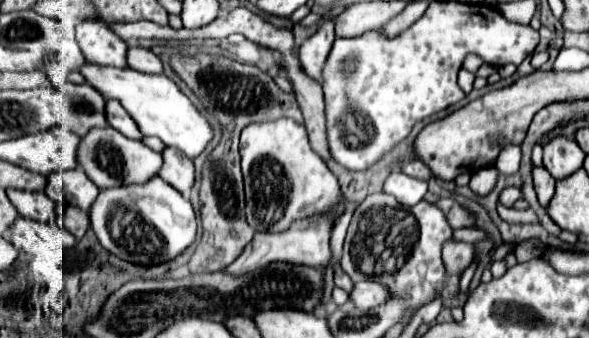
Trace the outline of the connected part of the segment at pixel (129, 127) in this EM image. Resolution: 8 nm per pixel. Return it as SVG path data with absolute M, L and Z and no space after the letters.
M109 99L109 101L107 101L105 113L107 113L109 123L111 123L113 129L117 129L117 131L121 131L125 137L131 137L131 139L137 139L137 141L143 139L143 133L137 129L137 123L135 123L133 117L121 107L121 103L119 103L117 99Z

